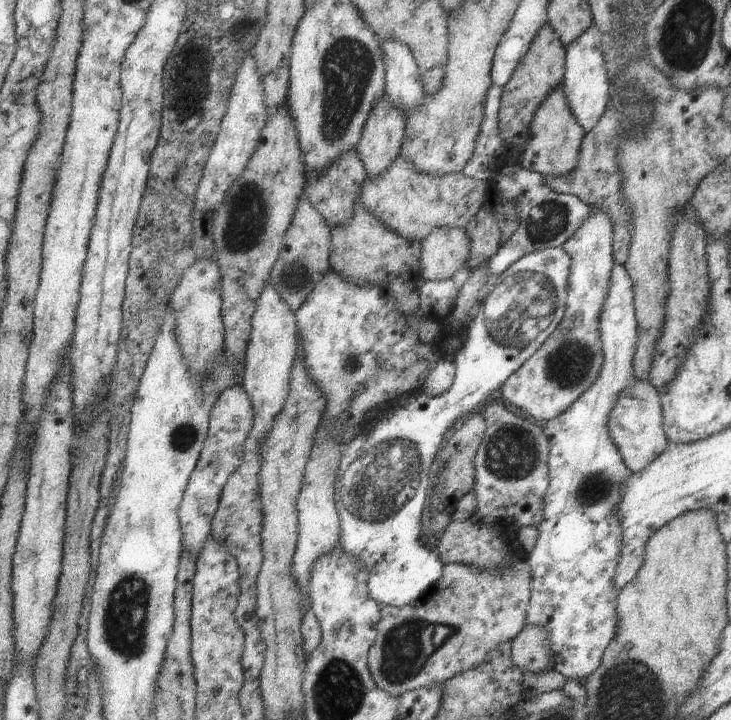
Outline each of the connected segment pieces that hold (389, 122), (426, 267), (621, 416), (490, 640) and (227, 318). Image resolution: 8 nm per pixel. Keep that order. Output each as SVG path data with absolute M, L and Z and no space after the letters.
M385 94L367 120L357 148L371 179L381 176L399 158L406 130L406 115Z
M441 227L435 229L422 242L422 275L425 280L447 280L458 278L455 272L462 270L466 273L472 253L470 235L465 229L457 227Z
M639 381L624 391L608 422L610 433L626 465L633 473L640 473L662 455L671 443L664 429L664 410L660 392L649 381Z
M517 546L510 549L507 564L509 562L511 566L508 569L480 569L463 563L448 564L443 578L424 598L404 607L384 606L382 620L378 622L378 637L368 658L375 682L389 694L400 698L409 691L441 685L458 674L482 668L491 650L495 650L501 642L509 642L517 637L528 622L532 572L527 555Z
M286 103L278 113L268 118L266 128L262 130L262 140L258 149L251 157L247 170L233 185L226 201L217 207L214 220L213 240L216 246L216 263L222 272L223 318L225 325L225 348L231 359L245 361L250 345L252 318L254 317L258 300L270 280L271 271L279 260L286 244L286 232L294 221L296 210L304 197L306 186L305 155L298 137L298 128L294 116Z

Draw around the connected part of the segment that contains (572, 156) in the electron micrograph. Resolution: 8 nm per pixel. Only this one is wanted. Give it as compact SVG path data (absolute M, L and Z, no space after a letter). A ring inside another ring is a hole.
M561 86L553 91L537 110L534 121L531 123L530 136L521 154L521 165L546 178L567 176L579 164L578 156L586 134L586 130L571 112L564 86Z

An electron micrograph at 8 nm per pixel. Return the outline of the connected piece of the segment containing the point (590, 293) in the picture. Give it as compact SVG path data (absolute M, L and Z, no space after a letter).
M598 207L583 223L583 226L564 244L563 248L571 255L572 267L570 291L568 292L565 317L555 332L545 341L542 348L531 357L517 373L502 386L500 400L507 399L521 409L531 419L555 420L569 410L600 377L604 365L604 350L601 336L601 317L607 297L610 295L612 272L616 262L614 257L614 222L609 214Z

